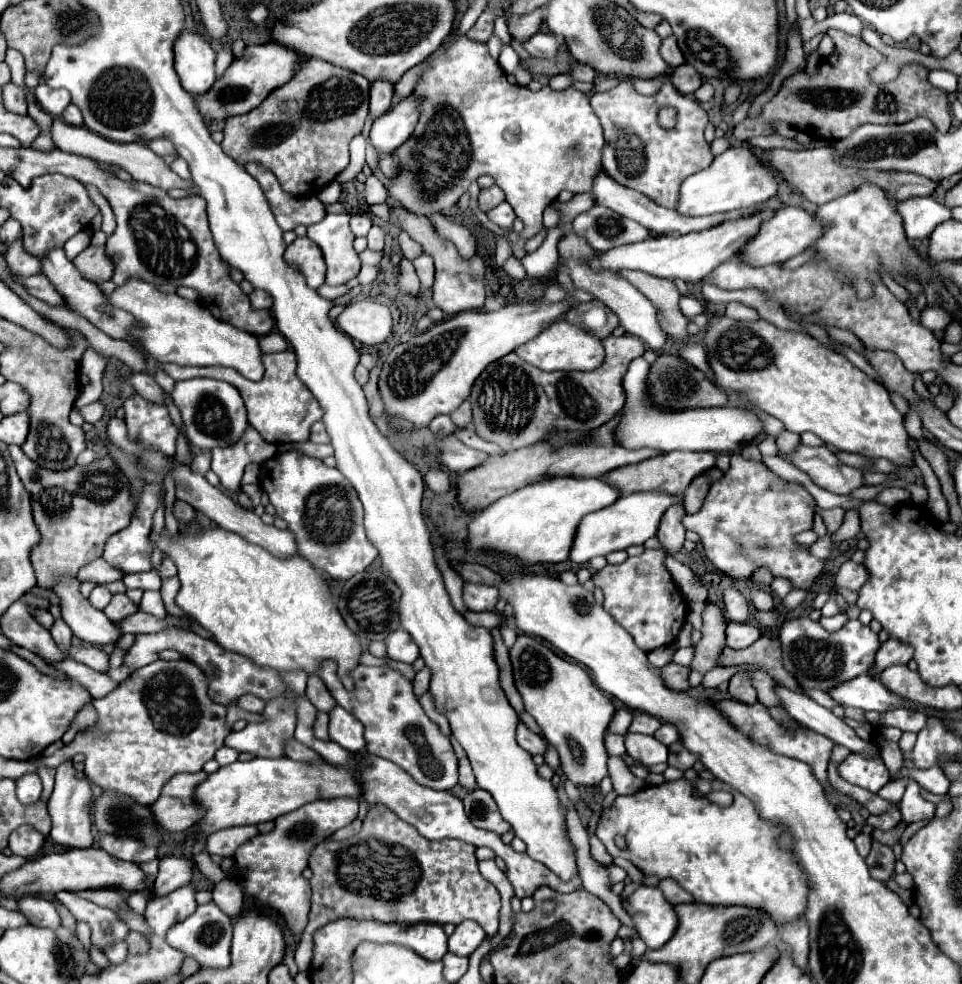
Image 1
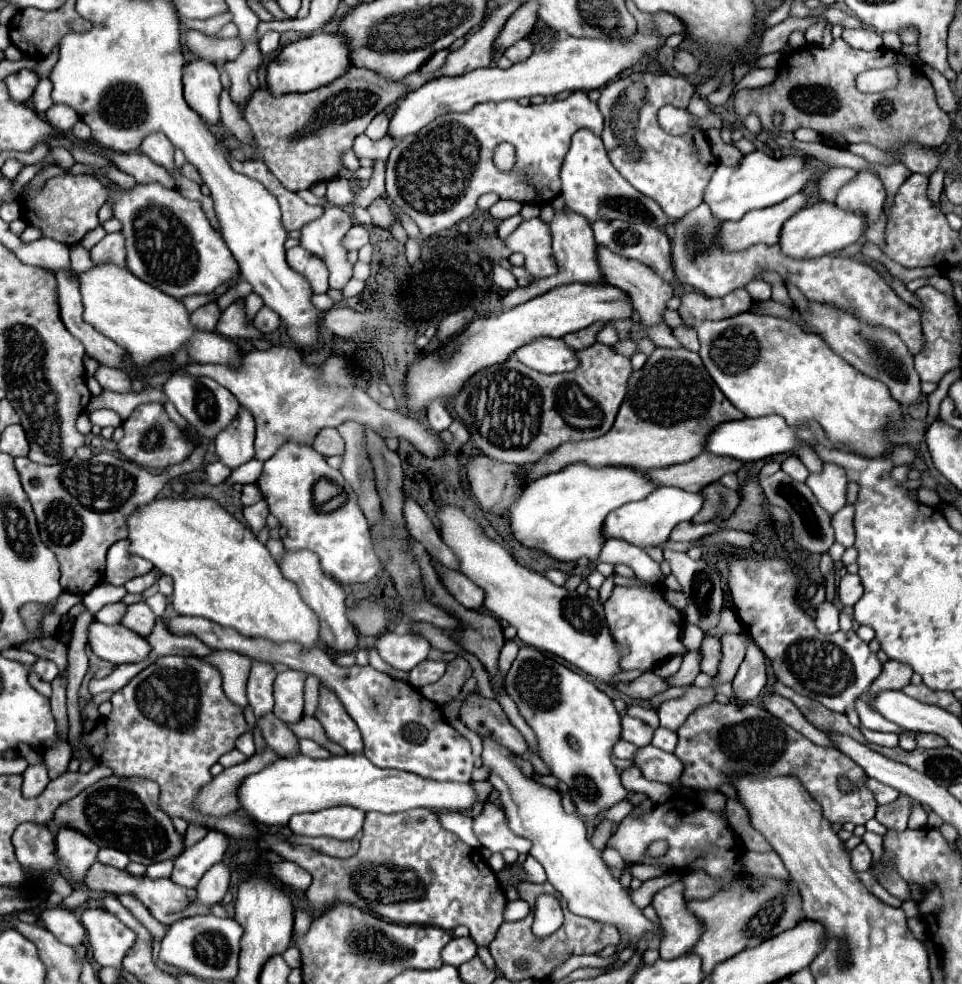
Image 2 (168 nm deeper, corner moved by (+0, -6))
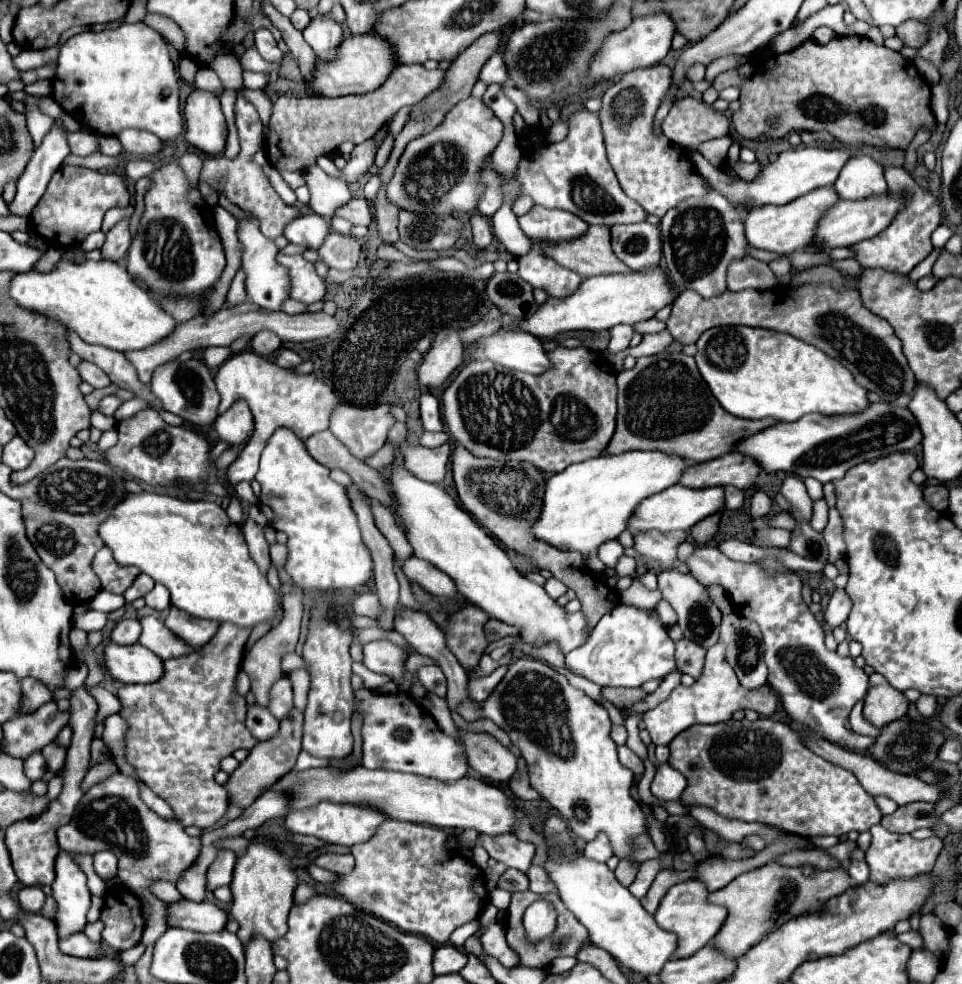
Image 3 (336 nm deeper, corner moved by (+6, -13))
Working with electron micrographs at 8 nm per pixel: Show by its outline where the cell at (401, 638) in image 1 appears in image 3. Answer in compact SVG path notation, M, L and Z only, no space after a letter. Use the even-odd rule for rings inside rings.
M371 641L363 645L363 665L375 673L393 677L397 683L403 683L403 661L407 653L403 647L391 641Z

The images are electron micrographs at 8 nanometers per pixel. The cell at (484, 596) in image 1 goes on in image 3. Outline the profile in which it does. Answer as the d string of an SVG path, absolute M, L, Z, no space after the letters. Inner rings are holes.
M409 557L403 563L403 573L407 575L407 579L411 583L421 585L427 593L431 593L435 597L445 597L445 599L457 597L457 587L453 583L453 579L449 579L449 575L445 575L431 563L425 563L423 559Z

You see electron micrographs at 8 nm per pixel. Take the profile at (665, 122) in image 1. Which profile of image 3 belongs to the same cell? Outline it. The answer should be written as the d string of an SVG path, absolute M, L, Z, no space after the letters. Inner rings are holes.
M685 97L671 107L663 121L663 135L671 143L697 147L703 141L721 137L721 133L729 133L729 125L731 121L721 111L711 109L699 99Z

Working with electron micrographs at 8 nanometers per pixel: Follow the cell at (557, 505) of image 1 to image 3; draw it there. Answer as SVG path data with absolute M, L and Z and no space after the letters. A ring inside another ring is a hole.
M627 451L621 455L601 455L573 463L569 469L555 473L551 479L547 479L543 511L537 523L533 525L533 535L561 551L579 551L585 557L589 569L603 573L607 567L597 559L597 547L609 539L617 539L627 529L627 523L633 517L637 505L645 497L651 497L671 485L677 485L689 465L691 463L687 459L679 459L663 451Z

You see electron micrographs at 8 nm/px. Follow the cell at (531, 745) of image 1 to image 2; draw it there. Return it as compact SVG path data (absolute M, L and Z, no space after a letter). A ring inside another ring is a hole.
M473 694L471 700L461 706L461 720L467 724L467 728L483 732L483 736L489 736L499 744L511 748L511 752L517 756L523 756L529 750L521 732L509 722L503 708L495 700Z

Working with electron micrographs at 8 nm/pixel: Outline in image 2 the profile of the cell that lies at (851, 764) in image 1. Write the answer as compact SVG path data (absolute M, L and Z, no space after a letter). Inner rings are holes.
M865 778L865 786L873 792L878 805L885 805L895 801L895 798L899 796L899 790L891 788L891 786L885 786L873 778Z

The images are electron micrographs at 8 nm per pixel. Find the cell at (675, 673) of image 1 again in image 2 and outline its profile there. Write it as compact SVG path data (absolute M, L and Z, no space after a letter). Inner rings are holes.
M653 672L641 674L637 680L629 682L627 686L625 684L619 684L619 690L623 694L629 694L631 698L637 698L637 700L639 698L649 700L649 698L653 698L657 694L663 694L667 688L669 688L669 682L663 680L663 678L659 678L659 676L655 676Z

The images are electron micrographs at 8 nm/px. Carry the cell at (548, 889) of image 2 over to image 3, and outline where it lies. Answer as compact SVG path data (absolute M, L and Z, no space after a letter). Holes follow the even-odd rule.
M521 891L521 893L513 893L513 897L511 897L511 905L509 905L509 909L507 909L507 943L509 943L509 947L519 955L519 959L521 959L521 965L525 965L525 967L547 967L553 959L557 959L557 957L565 957L567 953L571 955L571 957L575 957L577 955L577 951L581 949L581 945L585 945L585 943L589 943L589 935L587 935L587 929L571 915L571 911L561 903L561 899L559 899L559 895L547 895L545 899L547 901L557 901L557 909L559 909L559 923L557 923L557 927L555 927L555 931L551 933L551 935L547 935L545 939L541 939L541 941L537 941L537 943L531 943L529 939L527 939L527 935L525 935L525 927L523 927L523 913L525 913L525 909L533 903L533 901L537 901L537 899L543 899L543 897L539 897L537 893L533 893L533 891Z

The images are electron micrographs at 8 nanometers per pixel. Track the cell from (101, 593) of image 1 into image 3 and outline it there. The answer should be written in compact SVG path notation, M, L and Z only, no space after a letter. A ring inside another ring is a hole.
M125 619L125 621L115 625L115 629L111 633L111 639L117 645L133 645L133 643L137 643L139 635L141 635L141 623Z

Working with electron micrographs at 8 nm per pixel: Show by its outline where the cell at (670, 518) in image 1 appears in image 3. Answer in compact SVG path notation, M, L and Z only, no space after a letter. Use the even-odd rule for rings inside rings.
M677 569L673 571L661 571L659 573L659 591L663 595L663 599L675 609L677 617L679 617L679 627L685 635L685 639L709 649L719 641L719 623L721 623L721 611L711 603L705 585L701 585L697 579L693 579L693 575L689 573L679 573Z

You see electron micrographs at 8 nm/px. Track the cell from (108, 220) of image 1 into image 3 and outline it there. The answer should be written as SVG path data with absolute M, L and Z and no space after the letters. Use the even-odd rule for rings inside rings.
M127 207L127 209L109 209L109 211L105 213L105 219L103 219L103 227L101 227L101 231L107 233L115 223L119 223L123 217L129 217L131 213L133 213L133 207Z

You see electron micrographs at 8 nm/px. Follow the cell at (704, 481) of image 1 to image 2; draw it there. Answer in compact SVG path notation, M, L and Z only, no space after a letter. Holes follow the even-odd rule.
M721 482L709 484L701 492L703 492L703 512L699 512L699 516L695 516L693 522L713 520L715 514L717 514L717 510L725 512L725 516L727 516L739 504L739 494L735 490L723 488Z

